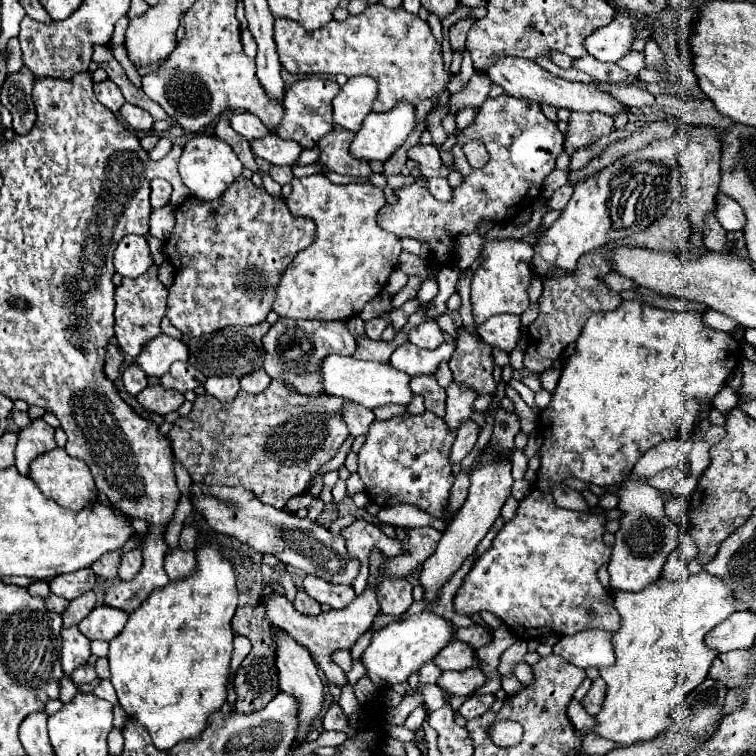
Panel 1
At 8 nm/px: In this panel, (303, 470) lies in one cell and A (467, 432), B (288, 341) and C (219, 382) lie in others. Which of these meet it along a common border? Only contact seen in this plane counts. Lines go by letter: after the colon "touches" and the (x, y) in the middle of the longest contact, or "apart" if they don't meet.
A: apart
B: touches (295, 389)
C: touches (223, 401)

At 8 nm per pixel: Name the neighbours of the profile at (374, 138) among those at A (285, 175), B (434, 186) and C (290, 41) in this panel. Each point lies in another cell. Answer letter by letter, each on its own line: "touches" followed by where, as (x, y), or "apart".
A: apart
B: apart
C: touches (395, 105)

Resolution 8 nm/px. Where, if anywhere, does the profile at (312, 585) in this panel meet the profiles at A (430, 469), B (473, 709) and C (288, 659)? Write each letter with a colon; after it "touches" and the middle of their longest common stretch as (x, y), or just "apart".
A: apart
B: apart
C: apart

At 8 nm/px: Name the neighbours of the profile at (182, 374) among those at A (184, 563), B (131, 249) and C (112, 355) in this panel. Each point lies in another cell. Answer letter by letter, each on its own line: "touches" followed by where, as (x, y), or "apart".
A: apart
B: apart
C: apart

